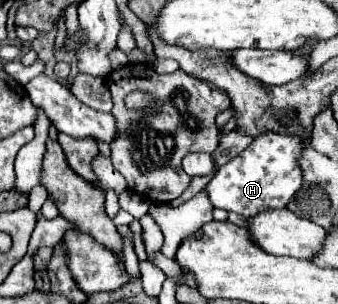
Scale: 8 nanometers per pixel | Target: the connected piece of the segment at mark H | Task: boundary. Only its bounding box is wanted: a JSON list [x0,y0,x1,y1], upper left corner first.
[206,134,304,218]

